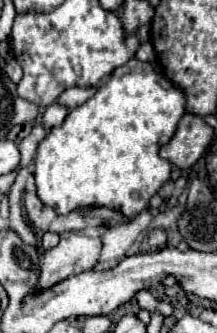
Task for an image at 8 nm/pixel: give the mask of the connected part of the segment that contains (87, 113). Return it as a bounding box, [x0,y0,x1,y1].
[34,59,186,219]

